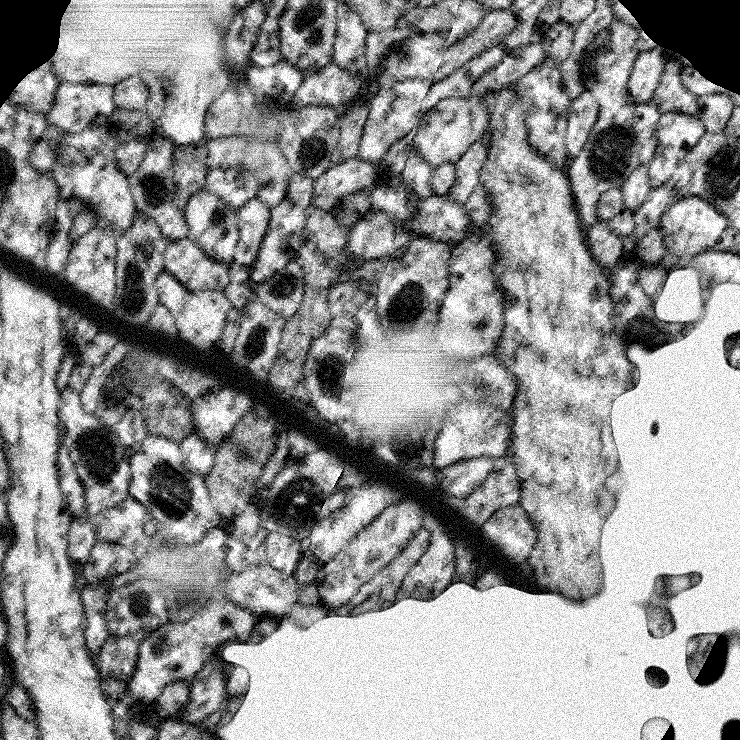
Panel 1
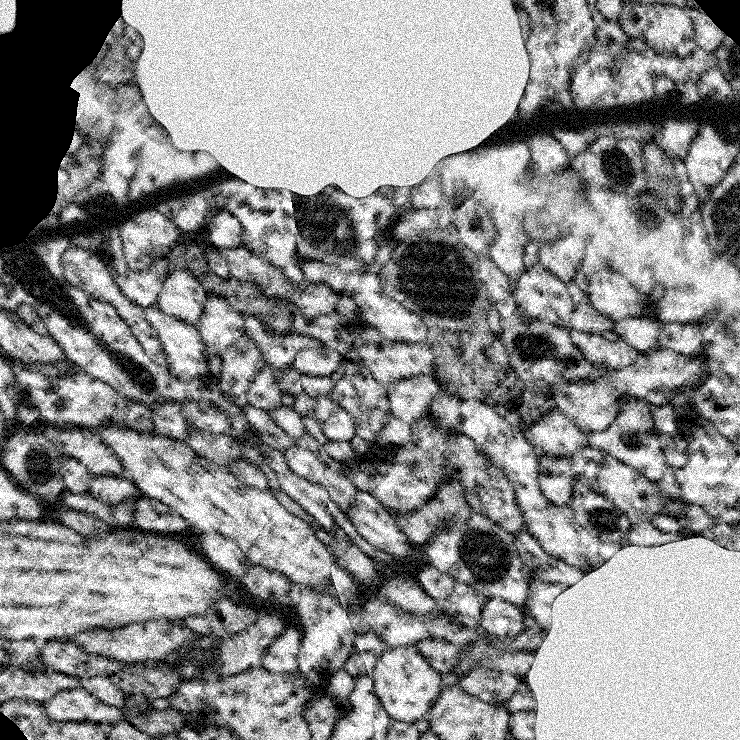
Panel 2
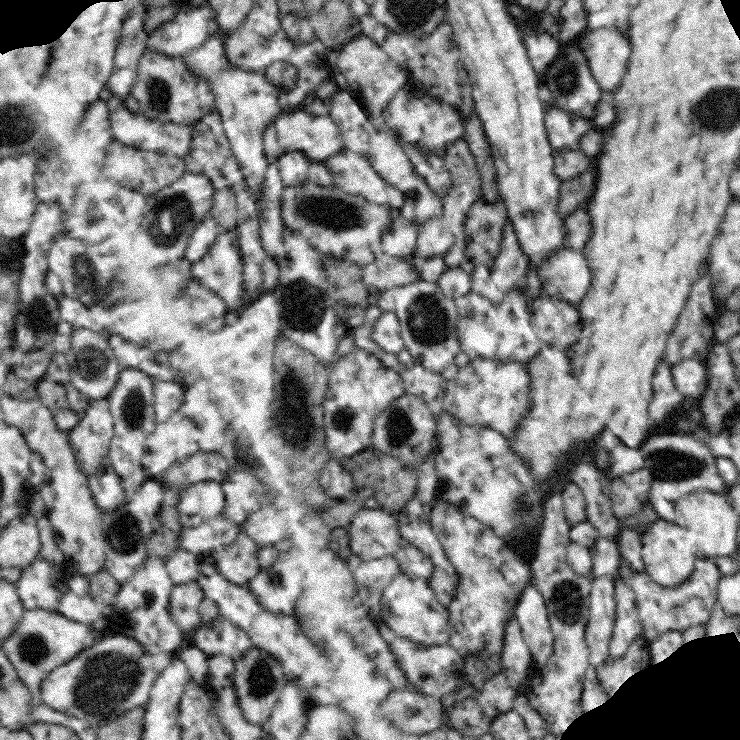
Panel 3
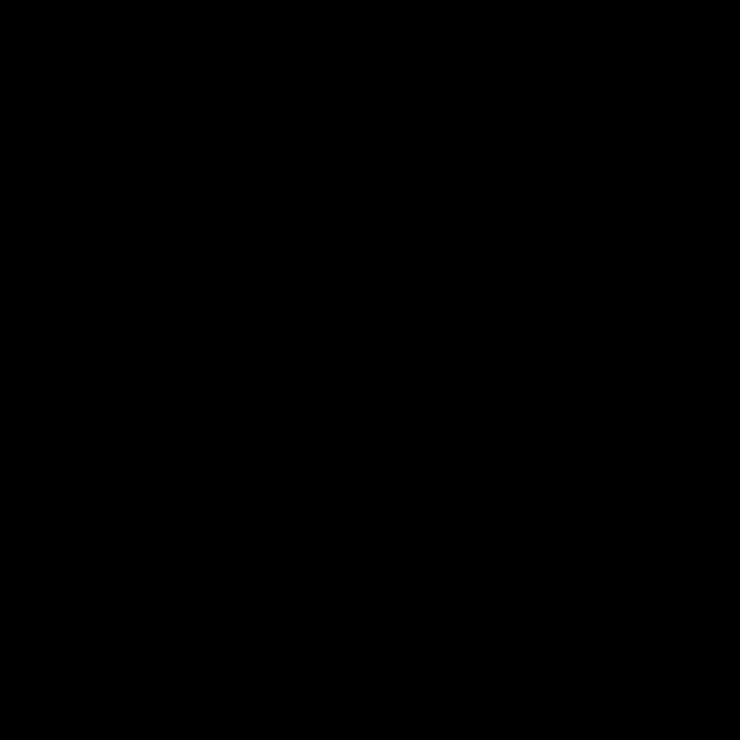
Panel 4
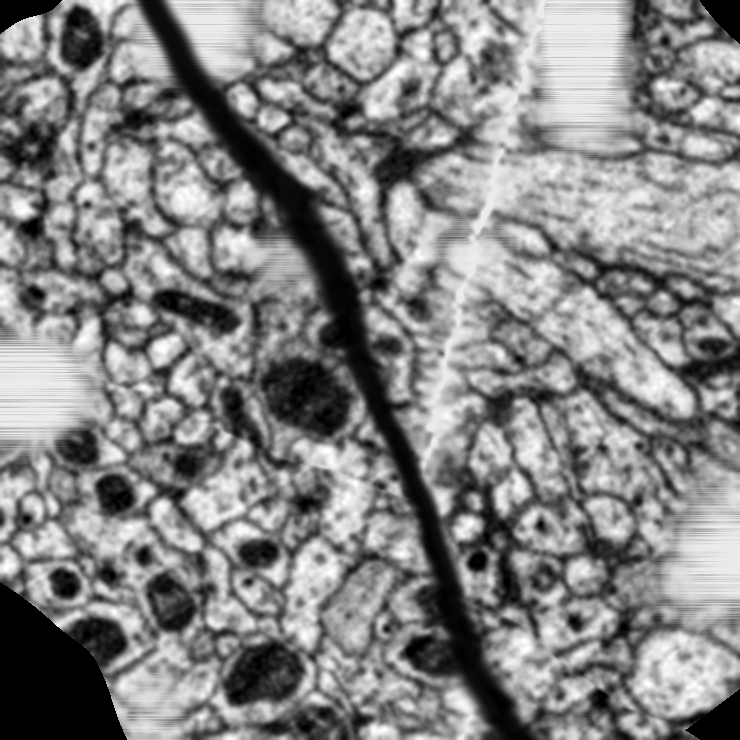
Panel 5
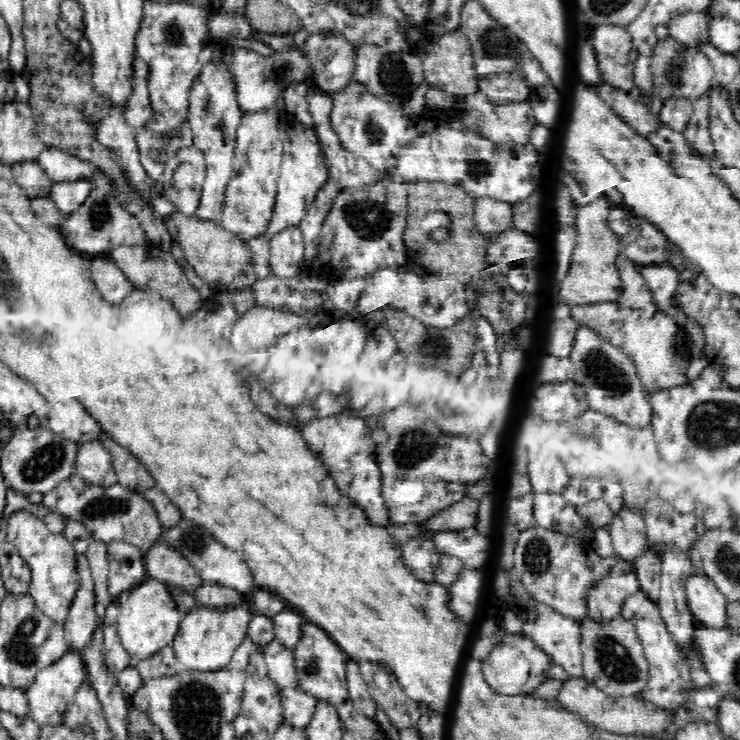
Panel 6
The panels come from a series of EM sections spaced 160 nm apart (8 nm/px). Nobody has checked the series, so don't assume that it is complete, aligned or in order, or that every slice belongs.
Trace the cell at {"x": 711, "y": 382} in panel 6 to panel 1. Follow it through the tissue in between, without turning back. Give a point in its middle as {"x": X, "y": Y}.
{"x": 85, "y": 166}

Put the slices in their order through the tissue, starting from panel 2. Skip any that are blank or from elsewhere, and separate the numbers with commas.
2, 5, 3, 1, 6

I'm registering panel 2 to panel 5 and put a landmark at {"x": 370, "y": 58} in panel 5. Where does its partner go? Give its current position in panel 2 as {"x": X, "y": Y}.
{"x": 390, "y": 675}

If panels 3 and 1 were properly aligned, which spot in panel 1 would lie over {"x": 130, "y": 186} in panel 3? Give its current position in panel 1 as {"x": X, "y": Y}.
{"x": 119, "y": 511}

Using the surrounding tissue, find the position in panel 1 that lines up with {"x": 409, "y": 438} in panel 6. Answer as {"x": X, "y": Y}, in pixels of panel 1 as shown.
{"x": 398, "y": 314}

